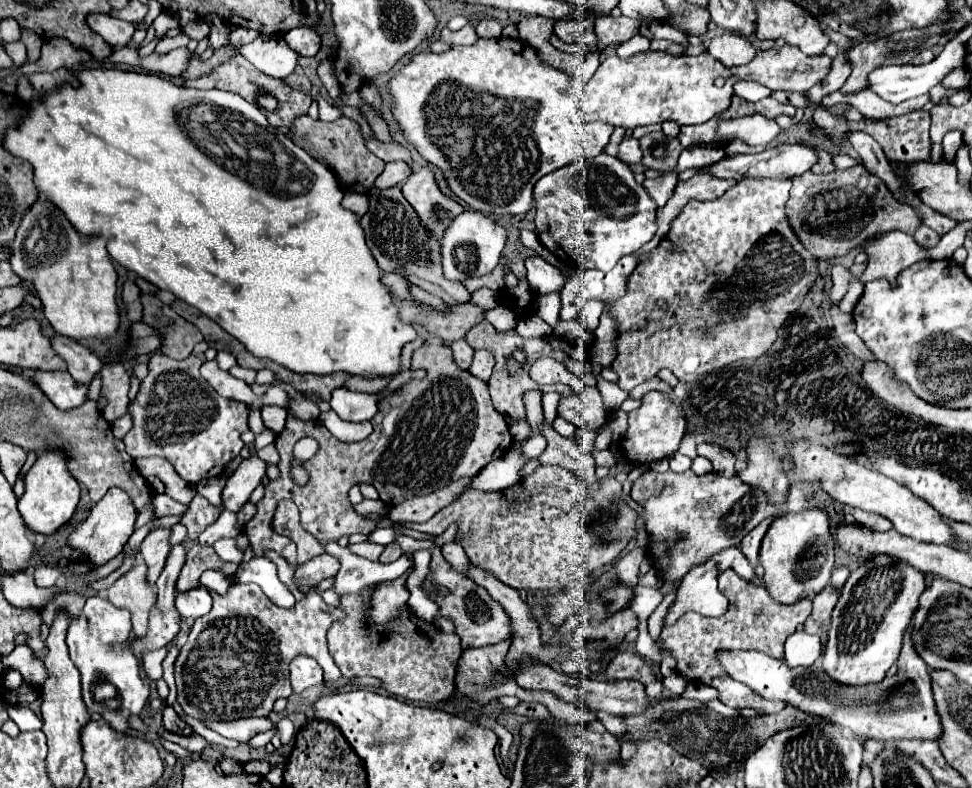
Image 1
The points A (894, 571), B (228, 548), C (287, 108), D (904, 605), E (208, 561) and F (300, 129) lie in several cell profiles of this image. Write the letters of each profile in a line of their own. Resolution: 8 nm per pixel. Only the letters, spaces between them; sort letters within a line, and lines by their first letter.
A D
B
C
E
F

